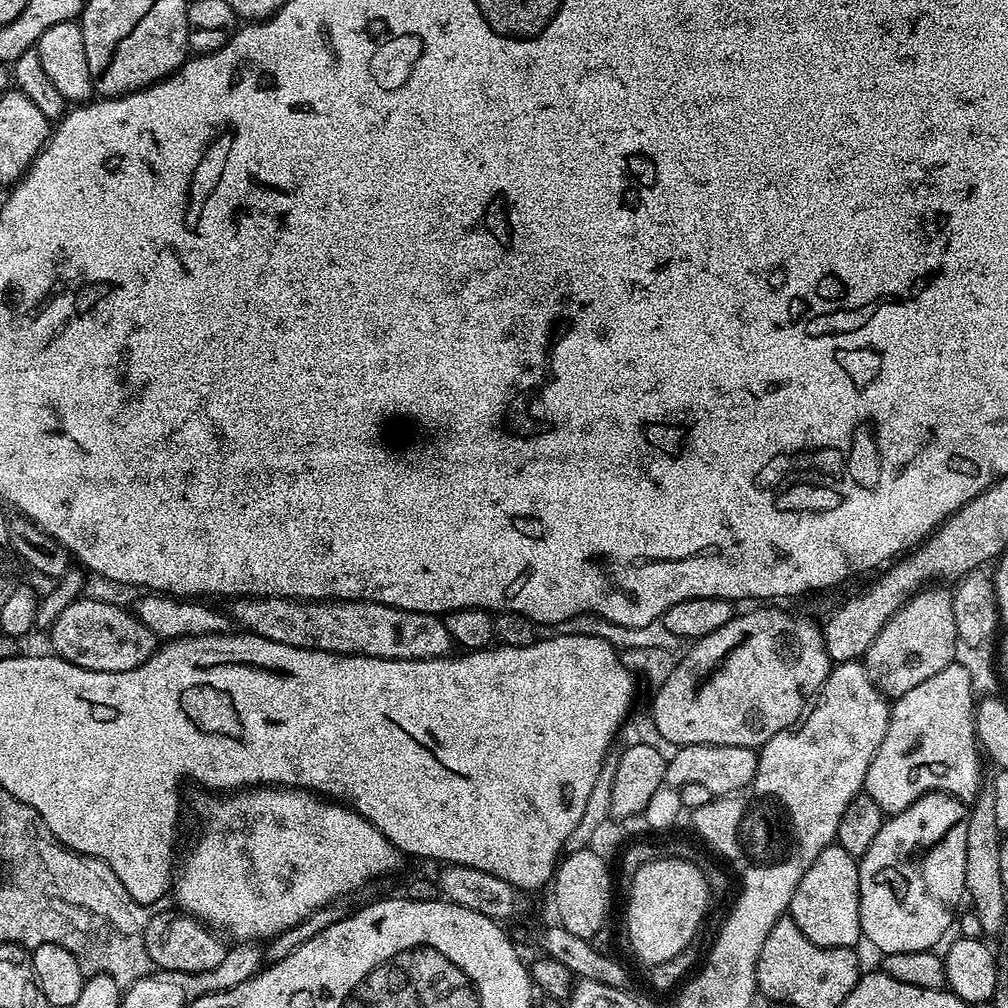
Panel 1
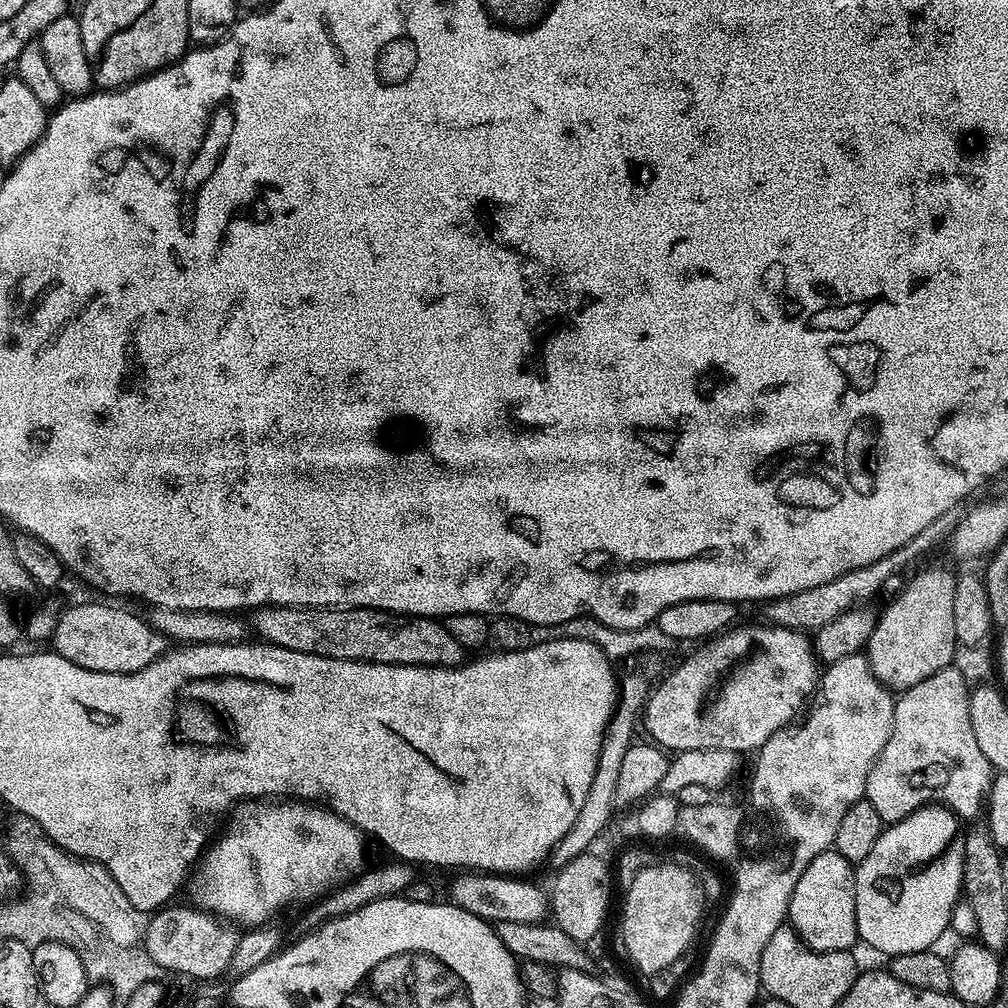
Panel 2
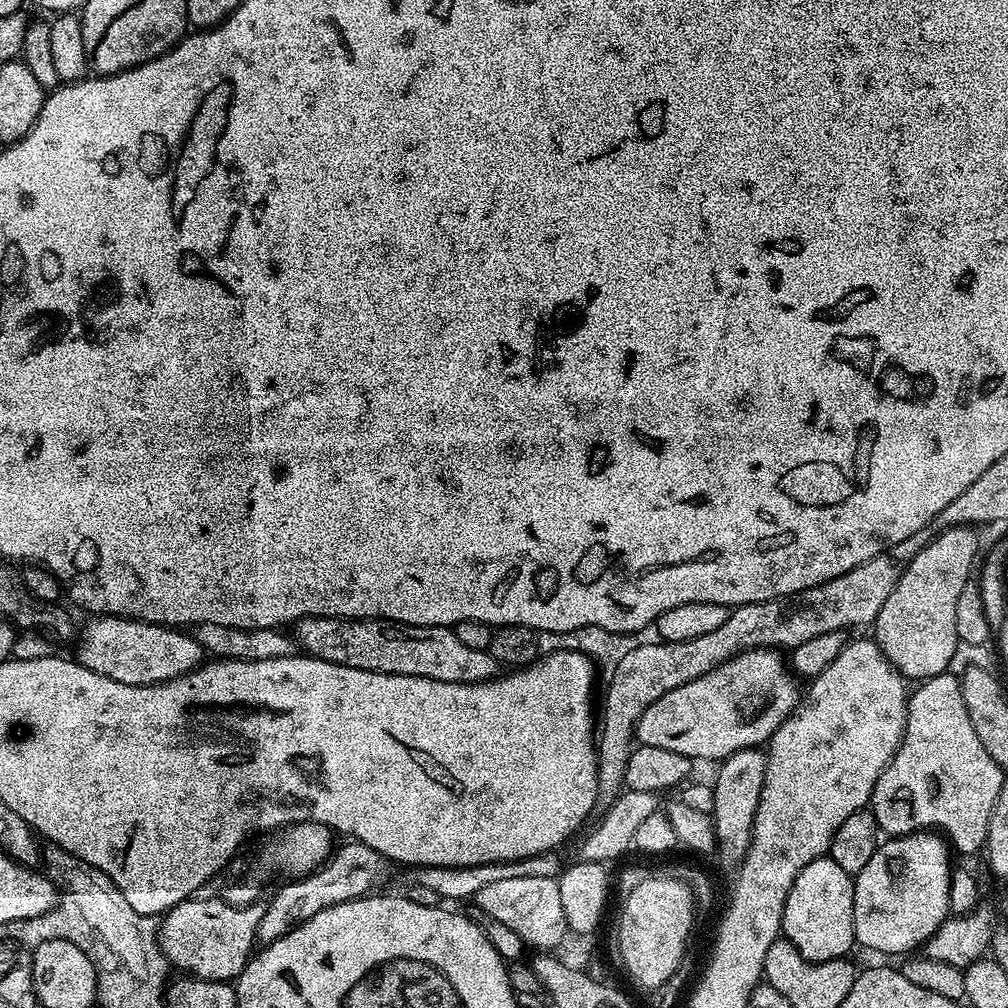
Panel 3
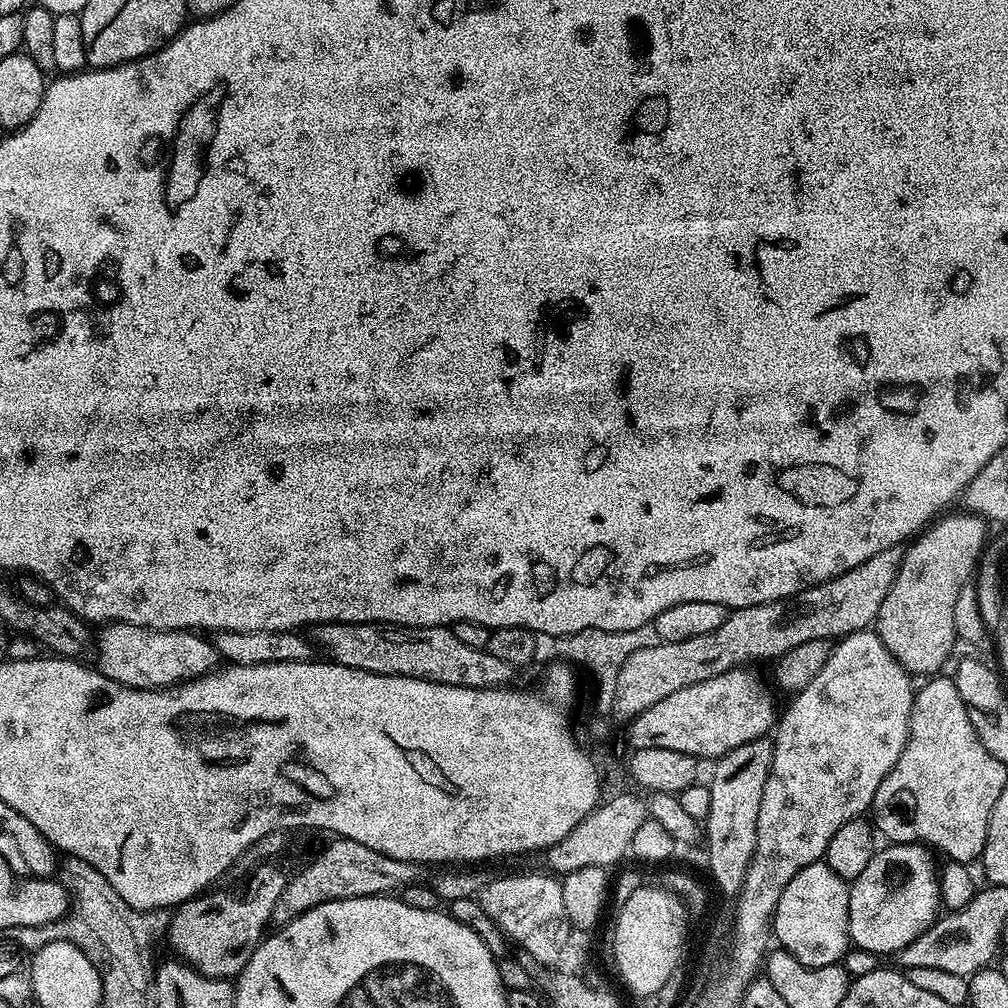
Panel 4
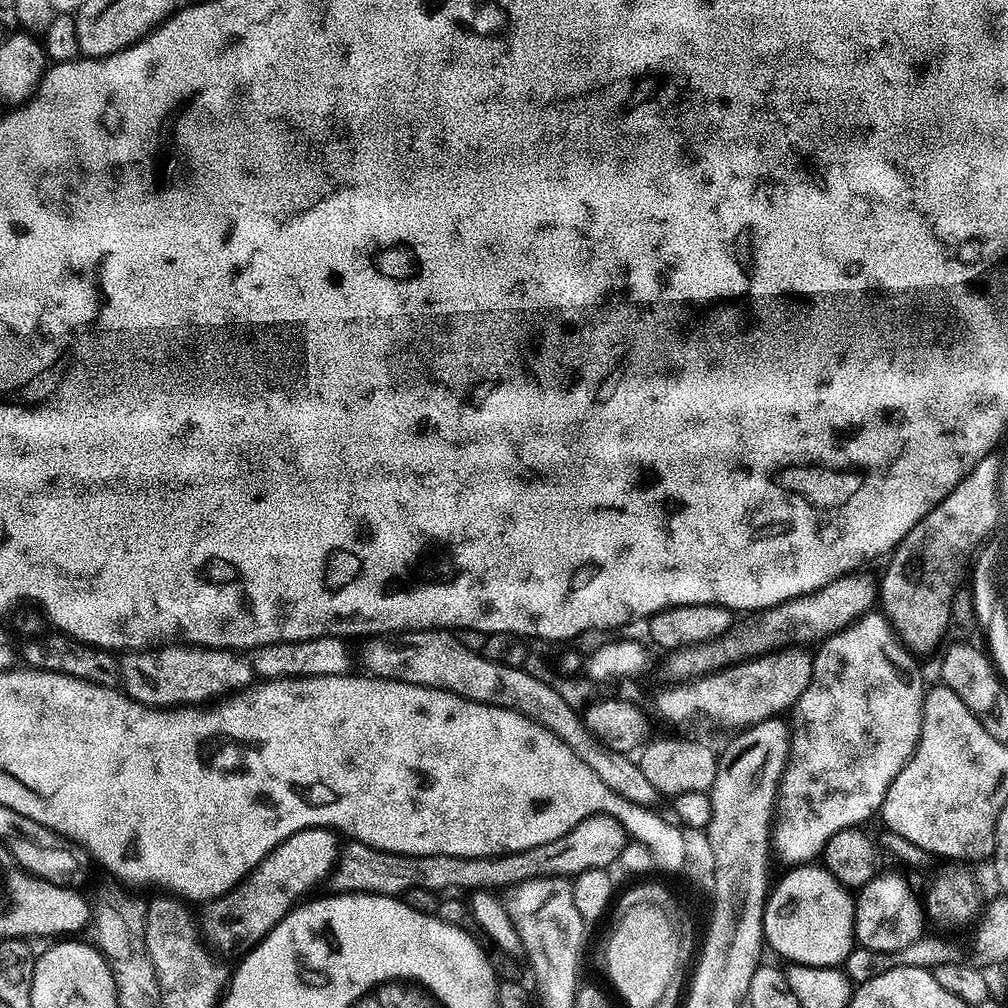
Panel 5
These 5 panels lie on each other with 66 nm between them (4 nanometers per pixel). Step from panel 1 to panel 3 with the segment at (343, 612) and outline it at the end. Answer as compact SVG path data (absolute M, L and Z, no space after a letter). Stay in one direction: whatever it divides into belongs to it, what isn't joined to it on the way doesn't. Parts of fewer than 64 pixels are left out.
M307 616L295 621L294 639L307 655L315 656L338 666L354 666L358 670L374 670L386 674L402 674L418 678L434 678L438 682L455 684L481 684L497 675L496 659L489 652L474 650L457 638L452 628L442 626L414 626L398 624L394 620L351 620L341 616Z

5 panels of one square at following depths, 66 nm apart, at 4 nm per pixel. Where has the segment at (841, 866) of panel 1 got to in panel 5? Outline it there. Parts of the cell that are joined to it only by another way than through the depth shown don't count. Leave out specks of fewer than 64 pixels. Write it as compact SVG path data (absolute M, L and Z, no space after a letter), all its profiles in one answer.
M809 862L792 866L780 881L771 885L764 902L764 939L767 947L773 948L784 962L831 968L843 965L843 960L854 949L852 923L856 913L854 896L843 884L832 877L827 868Z

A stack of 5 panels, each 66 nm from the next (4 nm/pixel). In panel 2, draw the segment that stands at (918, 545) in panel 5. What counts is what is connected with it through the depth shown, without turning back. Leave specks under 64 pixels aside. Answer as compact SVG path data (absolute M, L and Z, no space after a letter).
M924 568L888 605L884 613L876 616L876 625L866 645L866 655L872 666L872 672L890 690L903 690L926 682L930 674L949 667L957 650L954 634L954 588L957 573L948 568Z

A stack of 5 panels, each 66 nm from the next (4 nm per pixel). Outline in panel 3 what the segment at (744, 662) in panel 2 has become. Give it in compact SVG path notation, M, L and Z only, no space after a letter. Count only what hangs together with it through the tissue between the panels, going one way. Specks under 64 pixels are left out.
M775 647L750 648L748 651L737 653L732 659L702 674L701 677L663 694L637 722L635 739L646 746L674 750L674 754L688 756L694 762L722 762L727 756L732 756L743 748L767 745L778 726L782 726L784 719L795 710L802 699L802 688L796 685L797 677L790 671L785 657L783 660L779 654L781 653Z

